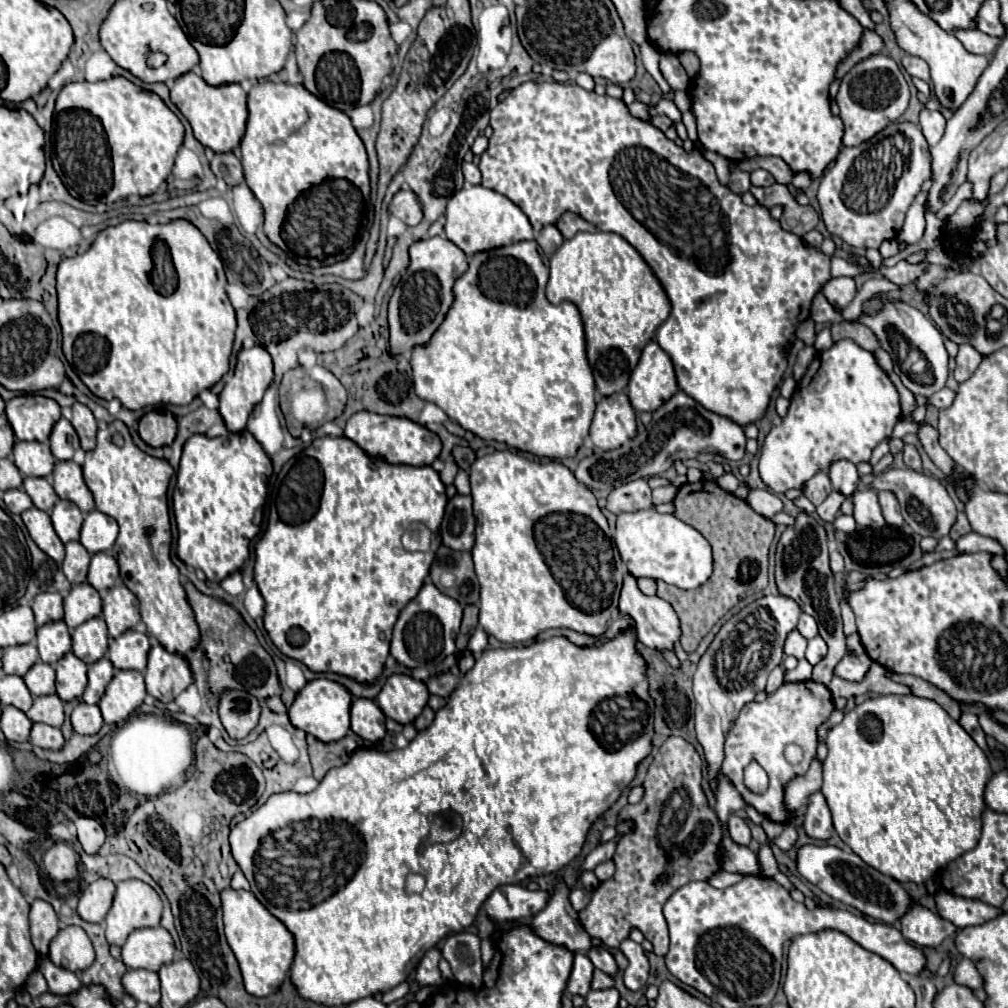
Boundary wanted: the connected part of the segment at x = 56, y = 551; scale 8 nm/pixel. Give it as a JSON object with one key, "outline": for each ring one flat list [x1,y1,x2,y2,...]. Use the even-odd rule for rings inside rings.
{"outline":[[36,507,22,513,22,521,32,537,32,541,50,555,56,563,62,563,64,559,64,543,54,535,54,527,50,523,50,515,46,511,40,511]]}

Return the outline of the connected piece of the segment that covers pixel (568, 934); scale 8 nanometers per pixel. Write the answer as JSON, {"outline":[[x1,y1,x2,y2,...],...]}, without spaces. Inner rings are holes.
{"outline":[[562,877,554,879,554,893,546,909,542,909,532,919,532,929,536,935,550,943,566,945,570,951,588,951,592,947,590,935,578,921,578,913,570,905,570,889]]}

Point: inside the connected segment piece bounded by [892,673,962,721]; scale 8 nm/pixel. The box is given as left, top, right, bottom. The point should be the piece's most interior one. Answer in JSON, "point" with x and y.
{"point":[919,687]}

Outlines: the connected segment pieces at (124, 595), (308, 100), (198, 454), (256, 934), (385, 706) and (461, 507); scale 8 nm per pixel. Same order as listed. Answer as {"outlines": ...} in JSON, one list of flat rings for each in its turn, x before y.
{"outlines":[[[124,585,112,587,104,595,102,615,104,615,104,621,108,625,108,633,112,637,118,637,124,631,134,629,138,625,138,621,140,621,138,599]],[[258,81,248,93,248,121,240,141,244,179,252,193,264,207,264,231,272,243,286,249,280,241,282,221,288,205,306,189,322,183,328,177,344,177,352,181,368,199,368,157,352,127,350,117,328,103,322,103,316,95,304,89,304,85]],[[250,431,222,437,192,435,184,443,178,481,172,493,172,509,178,525,178,559,202,569,208,581,220,583,238,571,250,555,250,539,256,537,254,513,266,503,266,485,272,461]],[[224,889,220,893,222,899,222,919,224,919,224,935,234,951,242,977,244,987,254,997,266,997,278,989,278,985,286,979,288,969,294,959,294,937,286,929,282,921,262,907,262,903,254,897,252,891,236,891]],[[394,673,386,679,376,701,386,717,408,725,422,713,428,703,428,695,430,693,422,681,410,675]],[[454,495,448,505,440,527,442,543,456,551,470,551,474,545,474,515,470,495]]]}

